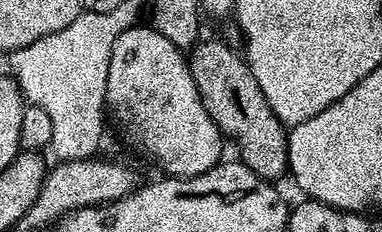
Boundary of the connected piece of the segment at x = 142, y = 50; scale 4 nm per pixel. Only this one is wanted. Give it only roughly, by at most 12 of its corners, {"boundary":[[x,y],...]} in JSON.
{"boundary":[[111,45],[106,108],[169,177],[222,162],[184,50]]}

